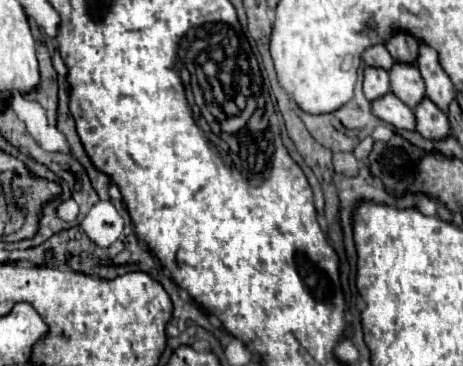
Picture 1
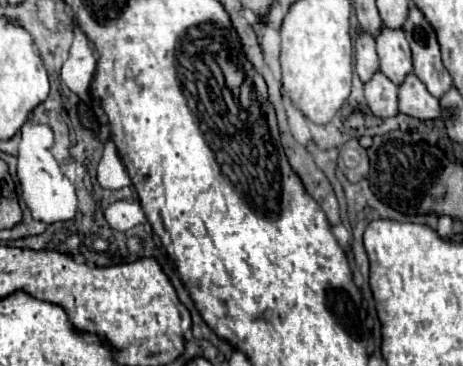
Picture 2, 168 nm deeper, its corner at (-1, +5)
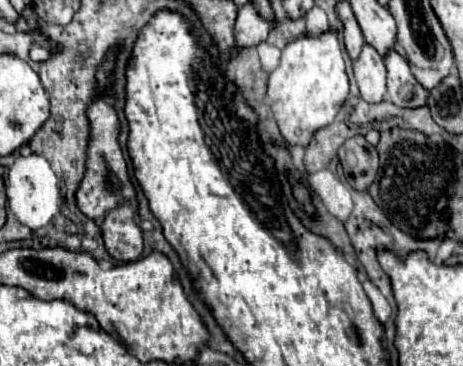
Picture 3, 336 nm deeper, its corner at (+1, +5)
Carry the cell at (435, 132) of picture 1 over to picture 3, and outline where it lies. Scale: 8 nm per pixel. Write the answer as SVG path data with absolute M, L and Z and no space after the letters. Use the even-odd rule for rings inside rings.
M390 51L384 63L388 69L388 99L398 107L424 107L428 91L414 79L406 59L402 59L396 51Z

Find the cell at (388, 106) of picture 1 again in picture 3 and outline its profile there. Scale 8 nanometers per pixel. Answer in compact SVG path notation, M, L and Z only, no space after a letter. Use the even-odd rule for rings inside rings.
M366 45L354 63L354 77L360 95L368 103L382 103L386 99L386 65L374 47Z

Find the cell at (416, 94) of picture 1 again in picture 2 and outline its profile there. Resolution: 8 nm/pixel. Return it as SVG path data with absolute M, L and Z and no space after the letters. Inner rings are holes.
M390 27L380 29L376 35L376 51L380 59L382 73L394 83L400 85L404 77L412 71L412 55L410 45L404 37L404 31L392 31Z

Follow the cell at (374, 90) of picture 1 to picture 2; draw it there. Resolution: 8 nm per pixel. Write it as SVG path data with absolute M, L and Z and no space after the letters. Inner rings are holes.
M358 27L356 29L356 47L354 49L356 49L356 73L366 83L374 75L374 71L380 67L374 37Z

